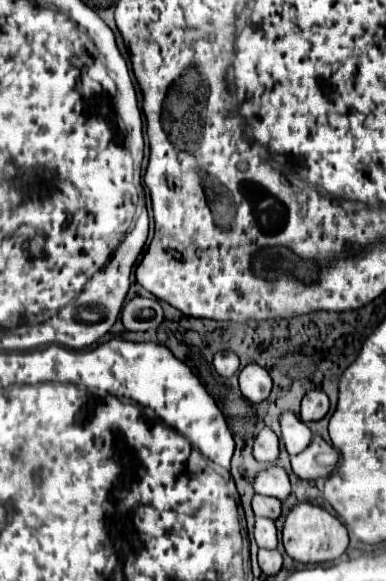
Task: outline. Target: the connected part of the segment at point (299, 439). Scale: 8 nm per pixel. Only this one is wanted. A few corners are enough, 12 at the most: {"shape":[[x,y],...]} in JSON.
{"shape":[[283,412],[281,432],[291,456],[305,450],[313,432],[293,412]]}

